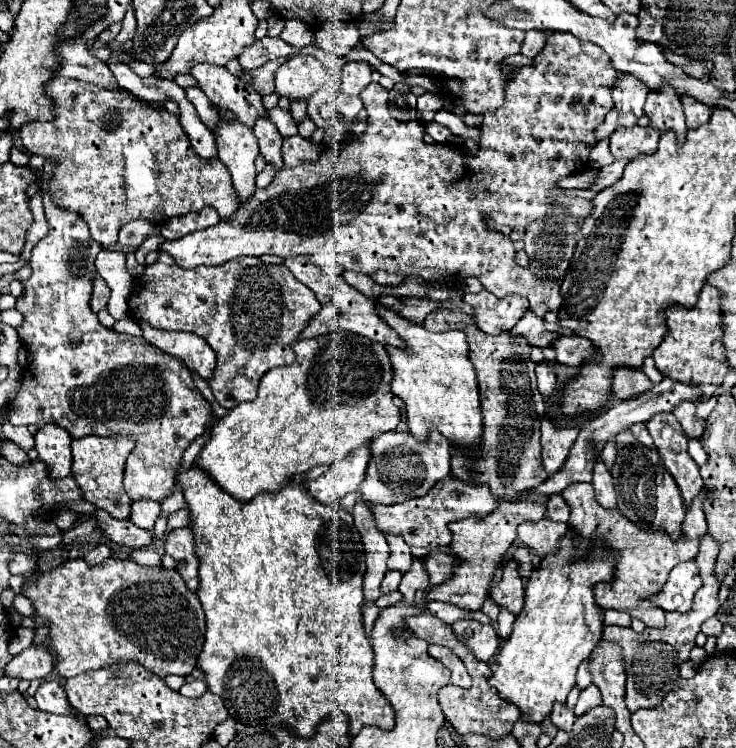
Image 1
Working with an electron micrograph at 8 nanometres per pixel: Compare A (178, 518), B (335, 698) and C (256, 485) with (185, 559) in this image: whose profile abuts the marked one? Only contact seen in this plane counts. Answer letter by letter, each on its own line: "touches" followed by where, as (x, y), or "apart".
A: touches (178, 527)
B: touches (195, 550)
C: apart

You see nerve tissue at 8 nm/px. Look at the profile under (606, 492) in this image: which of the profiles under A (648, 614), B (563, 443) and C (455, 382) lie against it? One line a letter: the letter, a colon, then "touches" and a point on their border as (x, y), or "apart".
A: touches (598, 501)
B: apart
C: apart

